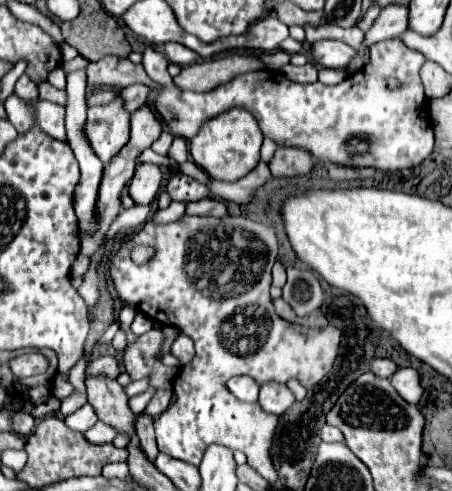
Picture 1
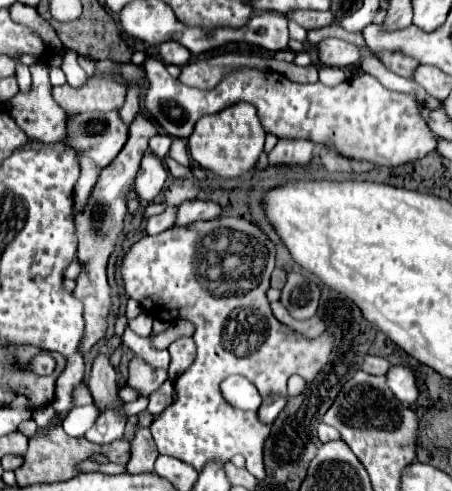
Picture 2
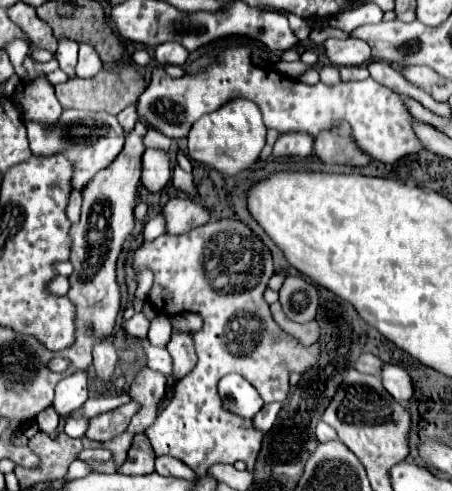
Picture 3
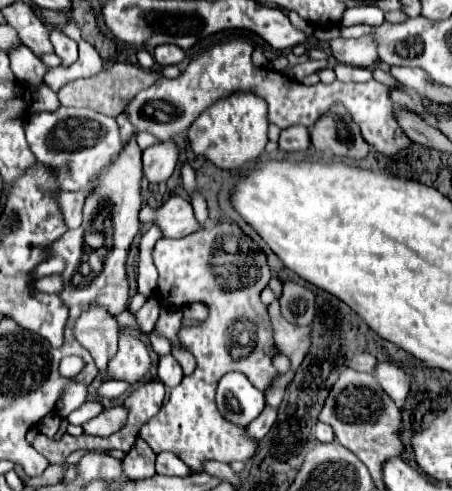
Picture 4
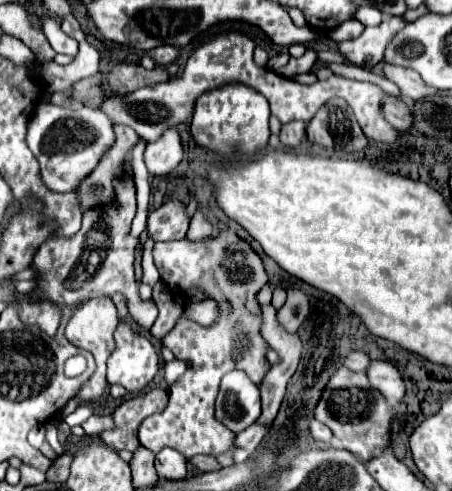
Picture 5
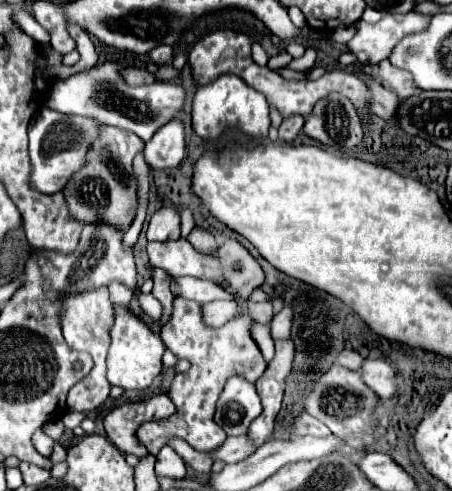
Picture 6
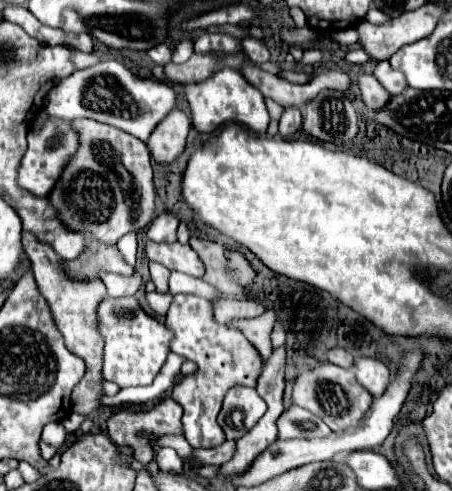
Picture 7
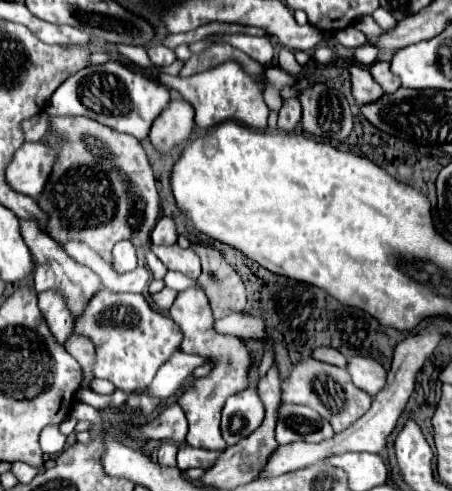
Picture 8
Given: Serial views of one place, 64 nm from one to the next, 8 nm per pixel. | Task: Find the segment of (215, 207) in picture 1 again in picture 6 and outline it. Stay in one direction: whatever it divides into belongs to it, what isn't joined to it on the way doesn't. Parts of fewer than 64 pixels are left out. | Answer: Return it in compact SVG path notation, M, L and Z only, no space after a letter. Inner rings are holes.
M160 208L154 212L146 232L148 240L176 240L180 238L180 214L174 208Z

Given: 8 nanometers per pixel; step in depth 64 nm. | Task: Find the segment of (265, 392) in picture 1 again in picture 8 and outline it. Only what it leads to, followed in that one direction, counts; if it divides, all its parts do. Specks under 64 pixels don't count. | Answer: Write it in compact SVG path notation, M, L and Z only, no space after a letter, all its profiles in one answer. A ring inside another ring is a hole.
M184 446L178 450L178 468L188 470L188 468L208 468L208 464L214 464L218 460L220 452L212 450L202 450L202 448L192 448Z

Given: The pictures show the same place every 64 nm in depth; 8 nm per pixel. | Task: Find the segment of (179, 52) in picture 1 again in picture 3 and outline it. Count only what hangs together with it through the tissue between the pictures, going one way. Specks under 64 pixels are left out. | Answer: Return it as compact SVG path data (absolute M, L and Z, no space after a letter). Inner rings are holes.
M164 42L156 48L156 62L166 66L166 64L176 64L182 66L188 60L188 50L176 42Z

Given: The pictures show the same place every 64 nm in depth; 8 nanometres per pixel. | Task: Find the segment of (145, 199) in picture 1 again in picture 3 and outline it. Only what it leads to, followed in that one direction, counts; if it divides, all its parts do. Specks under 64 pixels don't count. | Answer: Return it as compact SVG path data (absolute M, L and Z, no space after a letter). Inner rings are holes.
M146 150L142 156L142 176L140 184L148 192L160 192L172 176L172 164L166 152L160 150Z

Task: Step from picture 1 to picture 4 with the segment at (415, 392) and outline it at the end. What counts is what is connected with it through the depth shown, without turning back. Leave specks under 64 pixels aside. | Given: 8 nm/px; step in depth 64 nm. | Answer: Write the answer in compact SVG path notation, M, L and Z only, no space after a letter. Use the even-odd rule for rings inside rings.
M382 362L376 366L376 380L378 384L384 388L384 392L398 404L402 406L408 392L410 392L410 382L406 380L406 374L402 368L394 366L394 364L388 364L388 362Z

